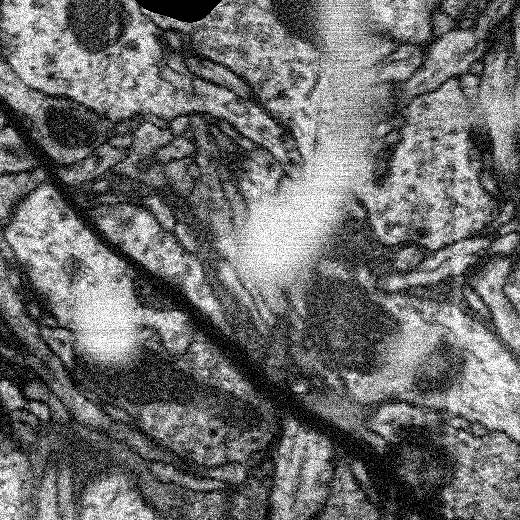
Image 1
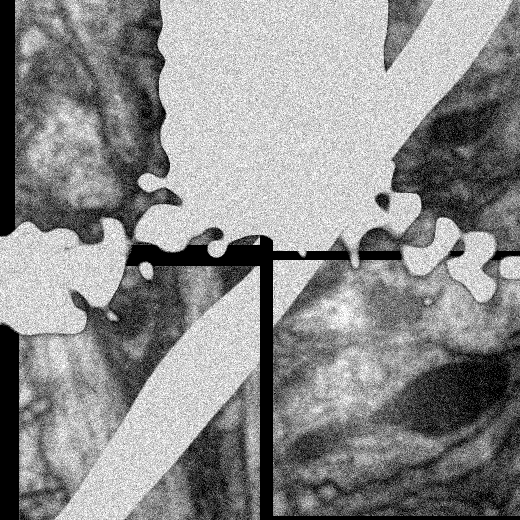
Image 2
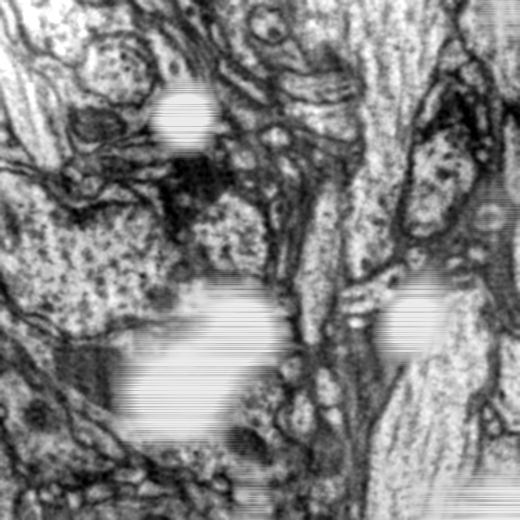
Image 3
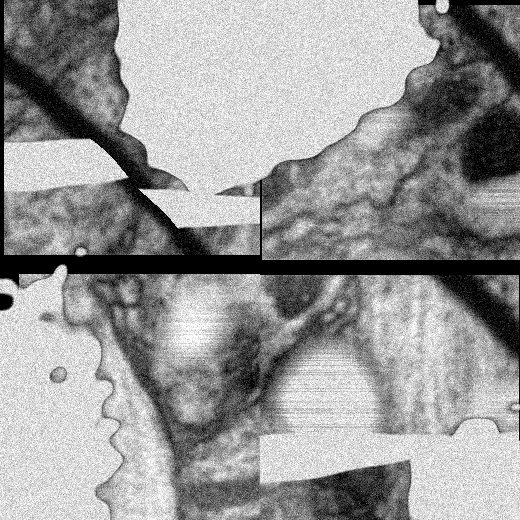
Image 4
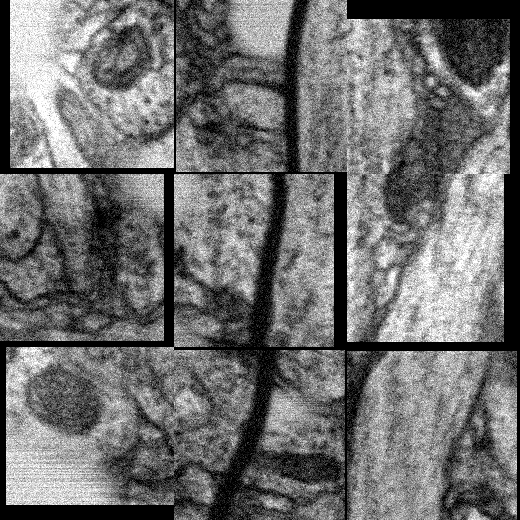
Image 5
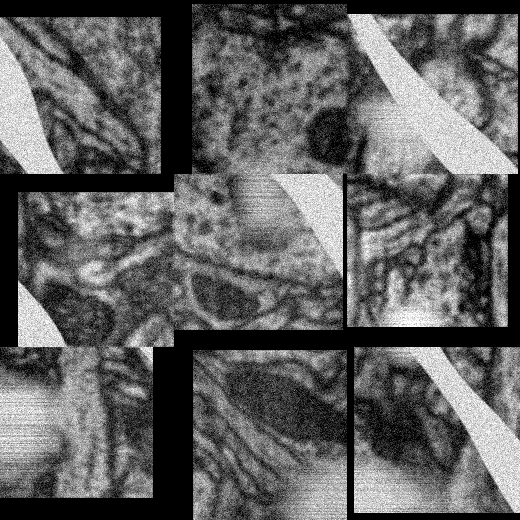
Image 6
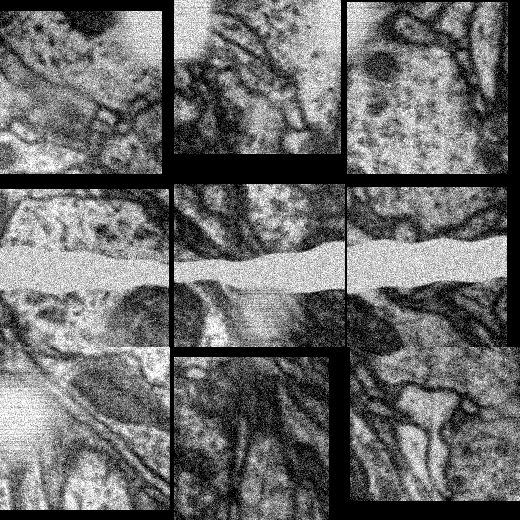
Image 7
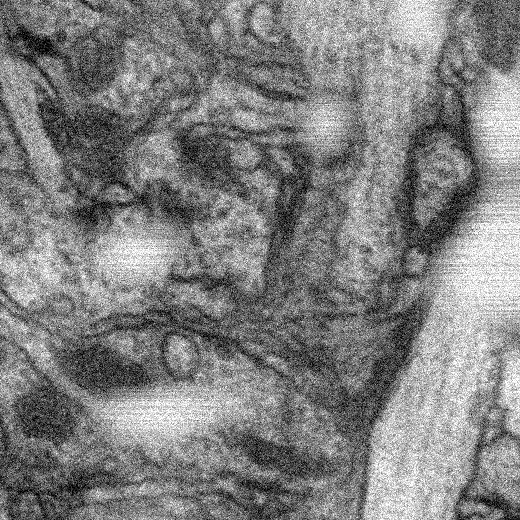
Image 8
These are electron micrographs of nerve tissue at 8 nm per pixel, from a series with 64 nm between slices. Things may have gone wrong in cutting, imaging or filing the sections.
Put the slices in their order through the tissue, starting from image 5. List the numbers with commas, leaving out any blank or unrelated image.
5, 4, 8, 3, 2, 6, 1, 7

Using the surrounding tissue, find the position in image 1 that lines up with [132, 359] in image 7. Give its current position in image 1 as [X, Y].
[150, 334]

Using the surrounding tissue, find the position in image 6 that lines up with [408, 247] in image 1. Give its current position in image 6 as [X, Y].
[109, 238]

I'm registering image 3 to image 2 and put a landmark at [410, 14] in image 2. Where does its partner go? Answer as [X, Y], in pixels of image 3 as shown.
[96, 42]

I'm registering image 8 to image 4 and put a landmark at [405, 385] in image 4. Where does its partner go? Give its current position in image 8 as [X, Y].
[392, 148]

